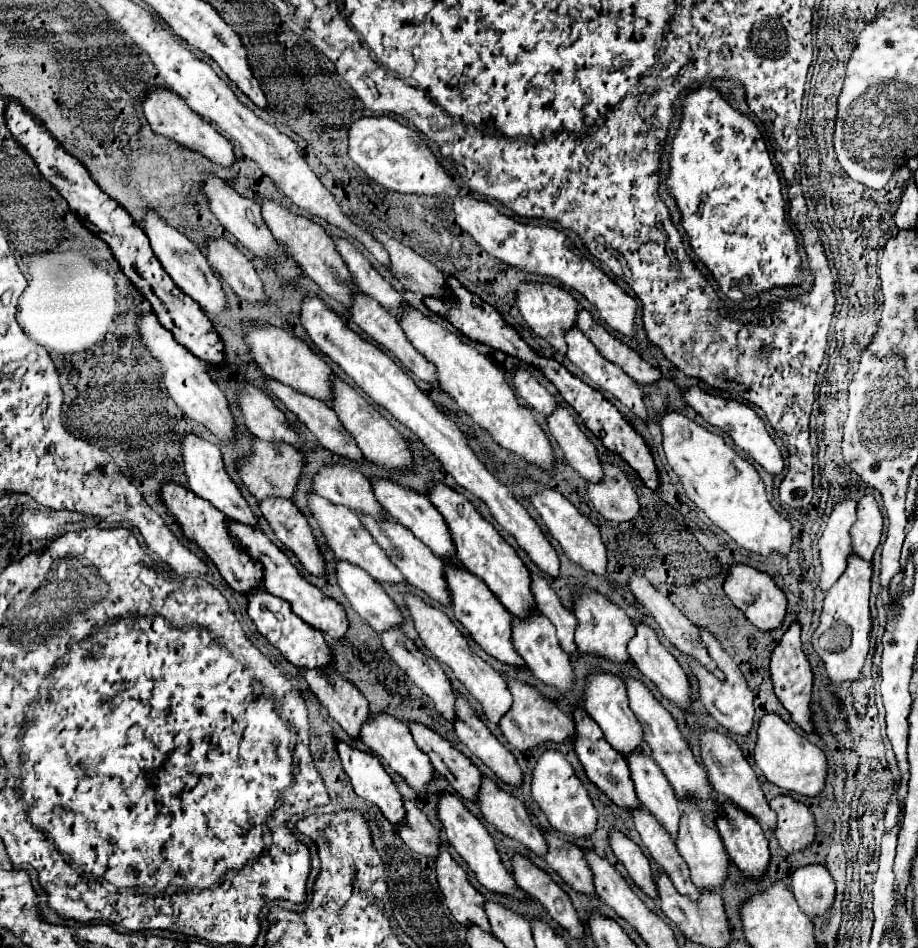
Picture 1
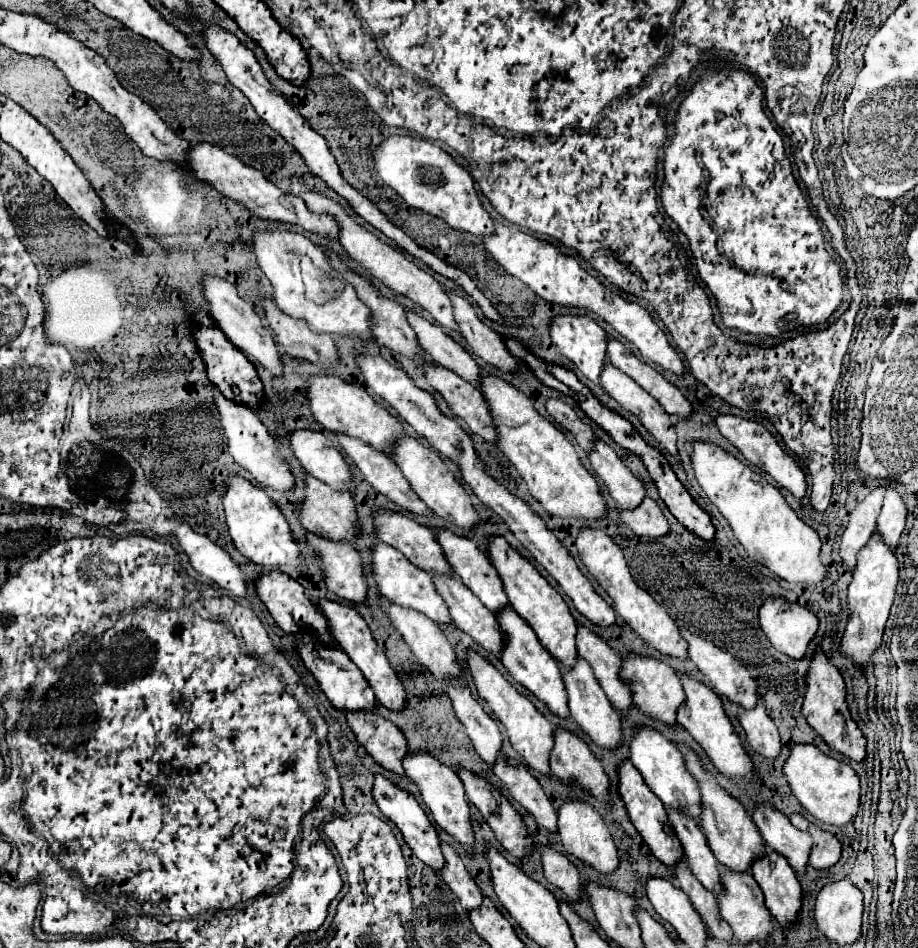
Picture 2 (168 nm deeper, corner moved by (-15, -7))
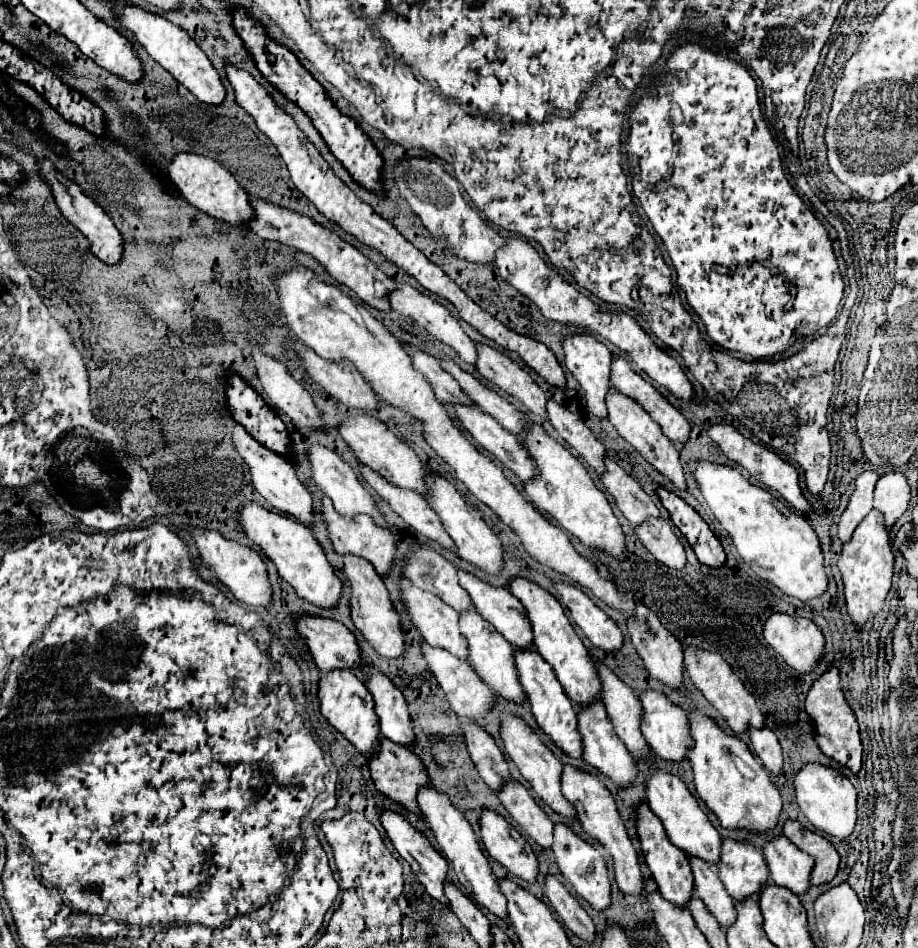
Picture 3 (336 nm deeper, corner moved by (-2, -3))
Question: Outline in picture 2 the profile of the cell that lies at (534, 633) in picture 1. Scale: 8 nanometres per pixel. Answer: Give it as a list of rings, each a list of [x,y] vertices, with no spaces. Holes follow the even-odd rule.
[[[579,658],[575,668],[563,668],[563,664],[559,664],[561,672],[563,672],[563,682],[569,694],[569,708],[571,708],[571,718],[583,728],[583,732],[599,746],[605,750],[617,750],[623,744],[623,736],[621,736],[621,716],[619,712],[615,712],[611,708],[611,702],[607,700],[603,688],[599,686],[599,682],[593,676],[593,668]]]

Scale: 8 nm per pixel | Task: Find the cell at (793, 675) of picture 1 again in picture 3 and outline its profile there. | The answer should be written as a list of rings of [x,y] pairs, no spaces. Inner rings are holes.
[[[828,666],[826,672],[812,682],[812,686],[810,686],[808,694],[806,694],[804,706],[806,706],[806,714],[814,722],[814,728],[816,728],[814,740],[818,742],[820,750],[826,756],[834,758],[836,762],[840,762],[842,766],[850,768],[854,774],[858,774],[858,770],[862,766],[862,744],[860,744],[860,734],[858,734],[858,724],[856,724],[854,712],[846,704],[842,688],[840,688],[838,668]]]

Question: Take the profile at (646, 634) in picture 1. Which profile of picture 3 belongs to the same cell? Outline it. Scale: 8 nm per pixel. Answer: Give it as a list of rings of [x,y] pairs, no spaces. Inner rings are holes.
[[[692,710],[688,714],[688,724],[690,724],[690,734],[694,744],[688,750],[688,760],[694,770],[694,784],[698,796],[708,804],[708,808],[718,816],[720,824],[724,828],[746,828],[754,832],[766,832],[770,830],[780,816],[782,810],[782,800],[778,790],[768,778],[768,772],[756,762],[752,752],[748,750],[748,744],[742,742],[736,736],[726,734],[710,716],[706,716],[702,710]],[[728,748],[734,756],[744,760],[744,764],[750,768],[754,774],[752,780],[746,778],[734,760],[724,752]]]

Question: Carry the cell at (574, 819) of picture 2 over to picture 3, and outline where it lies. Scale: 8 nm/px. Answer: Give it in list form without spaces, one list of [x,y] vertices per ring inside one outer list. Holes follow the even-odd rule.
[[[554,824],[554,844],[552,844],[552,852],[556,856],[558,868],[562,872],[562,876],[574,886],[574,890],[586,898],[596,910],[602,910],[610,904],[610,878],[608,878],[608,868],[604,858],[600,856],[600,852],[584,842],[568,824]]]

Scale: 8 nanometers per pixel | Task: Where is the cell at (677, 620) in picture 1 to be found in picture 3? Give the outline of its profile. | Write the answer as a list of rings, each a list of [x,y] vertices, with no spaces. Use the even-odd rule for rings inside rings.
[[[684,646],[684,668],[692,678],[694,686],[704,694],[704,698],[724,716],[728,726],[734,732],[746,732],[748,726],[762,728],[764,716],[754,700],[754,696],[746,690],[742,680],[733,671],[732,667],[716,652],[706,652],[694,646]]]

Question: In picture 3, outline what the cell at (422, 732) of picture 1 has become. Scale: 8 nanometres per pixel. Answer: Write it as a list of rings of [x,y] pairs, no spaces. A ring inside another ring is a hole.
[[[492,810],[482,812],[480,838],[484,850],[496,862],[506,866],[510,874],[534,882],[534,878],[538,876],[538,860],[522,834],[514,826],[510,830],[510,824],[504,816],[500,816],[498,812],[494,814]]]

